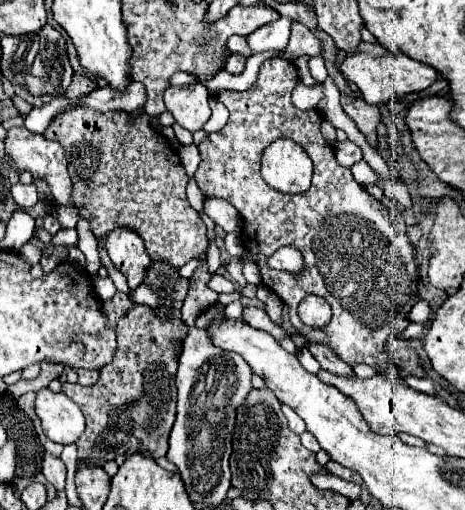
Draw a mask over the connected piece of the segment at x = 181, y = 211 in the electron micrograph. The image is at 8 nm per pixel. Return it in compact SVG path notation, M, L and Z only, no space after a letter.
M76 106L76 108L68 108L64 112L60 112L52 122L50 126L42 132L42 136L46 140L56 140L62 144L62 148L66 150L66 156L70 158L68 162L68 168L70 168L70 178L74 182L74 206L80 208L80 216L86 218L90 222L90 232L96 236L96 238L102 238L108 234L108 230L114 230L116 226L120 228L130 228L134 230L142 240L144 240L144 246L146 246L146 252L152 260L160 260L160 262L168 262L170 266L174 268L182 268L186 262L190 262L192 258L198 258L202 252L206 252L208 248L208 240L206 240L206 226L200 218L200 214L196 210L190 208L188 204L188 198L186 198L186 184L188 184L188 176L184 172L184 166L180 164L178 156L176 156L176 150L170 146L170 142L160 134L156 132L152 126L150 126L150 118L148 114L128 114L128 112L98 112L94 108L88 108L88 106Z

